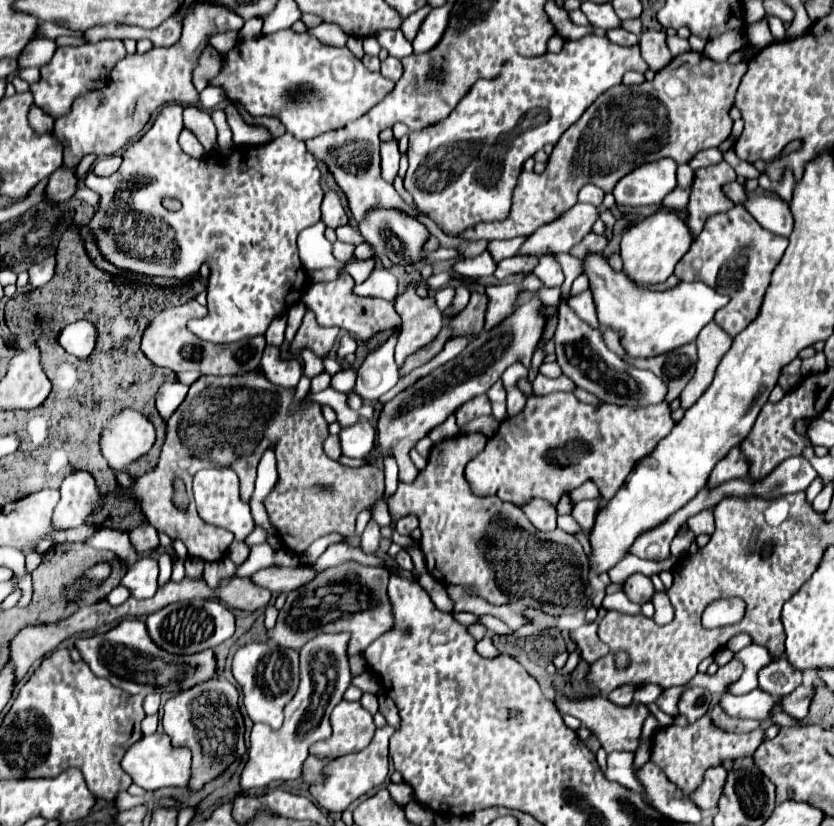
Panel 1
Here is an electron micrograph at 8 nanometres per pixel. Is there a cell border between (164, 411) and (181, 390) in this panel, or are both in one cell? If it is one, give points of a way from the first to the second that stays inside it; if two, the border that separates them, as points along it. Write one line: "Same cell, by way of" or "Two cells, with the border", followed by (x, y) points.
Same cell, by way of (170, 398)

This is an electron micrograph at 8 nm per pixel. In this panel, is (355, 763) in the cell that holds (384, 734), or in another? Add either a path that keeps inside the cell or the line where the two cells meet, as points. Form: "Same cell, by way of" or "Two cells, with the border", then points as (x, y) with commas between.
Same cell, by way of (367, 763)

